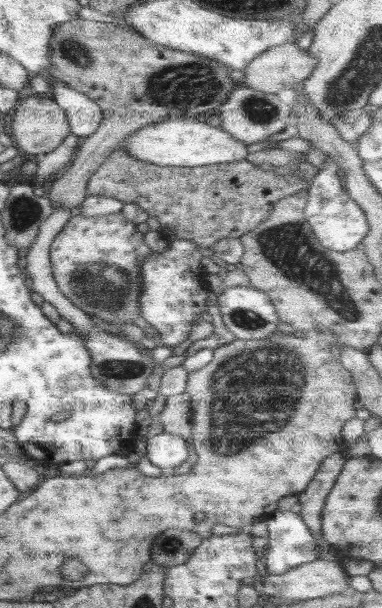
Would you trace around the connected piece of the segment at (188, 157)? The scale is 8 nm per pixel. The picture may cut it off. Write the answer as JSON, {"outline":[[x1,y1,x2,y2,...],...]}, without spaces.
{"outline":[[179,117,165,119,157,124,139,128,121,140,119,149,129,151,133,157,159,166,199,167,219,165,223,162,243,160,252,151,252,147,235,139,221,126,213,127,206,123,205,117]]}

